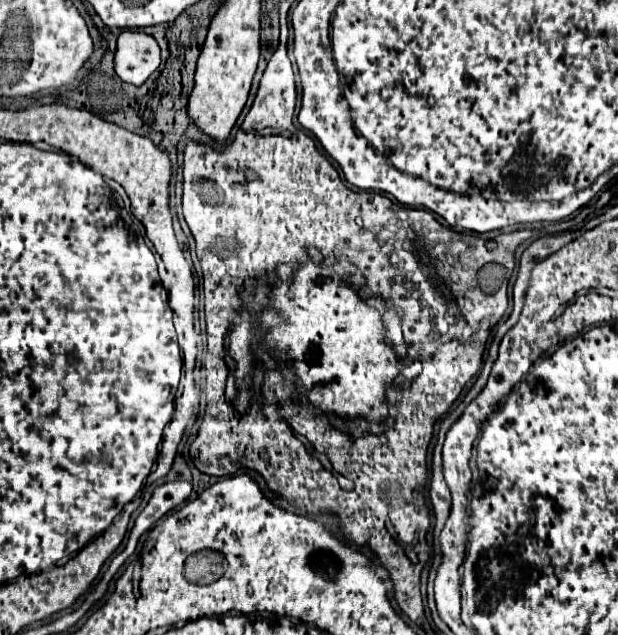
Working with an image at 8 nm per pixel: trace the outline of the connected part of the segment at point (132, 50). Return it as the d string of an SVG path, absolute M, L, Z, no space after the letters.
M124 30L118 36L114 70L124 82L142 86L158 66L160 46L152 36L136 30Z

